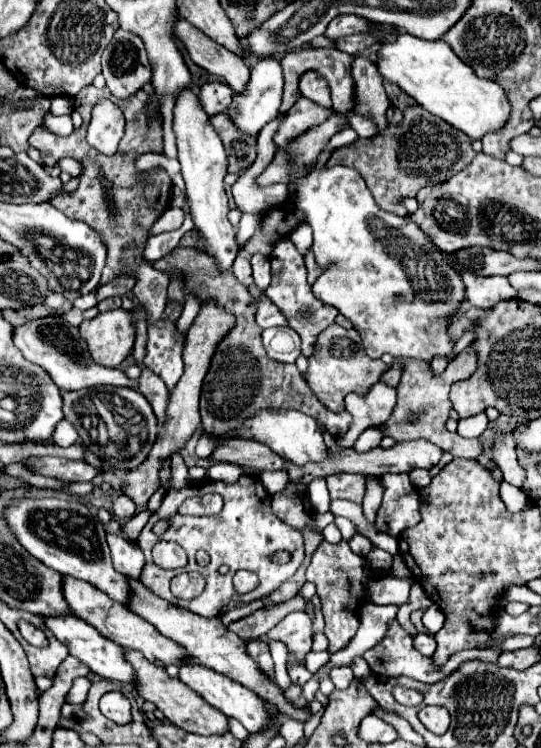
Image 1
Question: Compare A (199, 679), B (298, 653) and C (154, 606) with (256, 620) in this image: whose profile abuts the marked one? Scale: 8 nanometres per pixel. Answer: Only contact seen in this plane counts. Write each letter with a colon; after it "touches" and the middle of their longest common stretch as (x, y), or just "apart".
A: apart
B: touches (283, 618)
C: touches (236, 634)

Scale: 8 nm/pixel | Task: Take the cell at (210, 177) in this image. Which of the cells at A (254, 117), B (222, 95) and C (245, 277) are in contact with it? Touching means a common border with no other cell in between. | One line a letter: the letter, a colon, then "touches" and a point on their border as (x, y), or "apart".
A: apart
B: touches (202, 103)
C: touches (234, 260)

